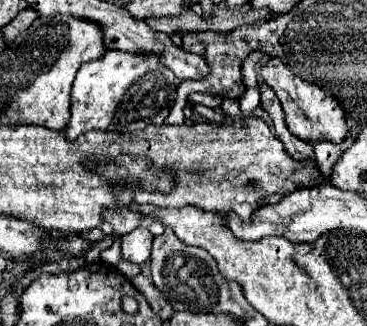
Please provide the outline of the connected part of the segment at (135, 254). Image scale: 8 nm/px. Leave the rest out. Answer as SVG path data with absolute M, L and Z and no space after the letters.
M137 227L135 231L123 235L123 239L121 239L123 259L143 265L151 257L151 243L153 243L153 235L149 233L149 229Z

